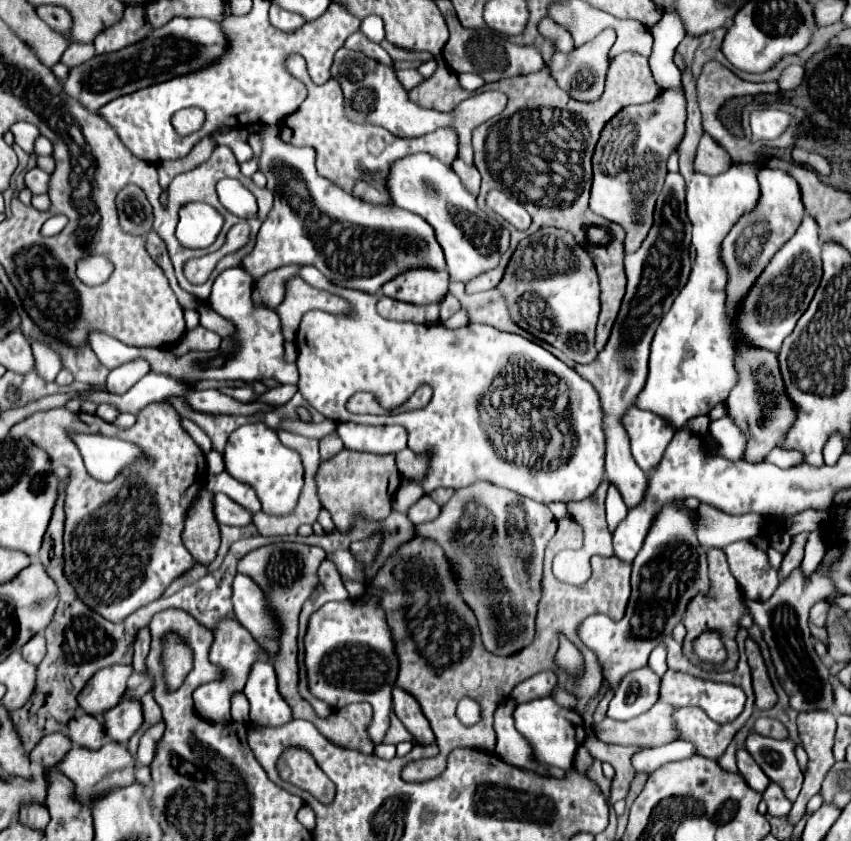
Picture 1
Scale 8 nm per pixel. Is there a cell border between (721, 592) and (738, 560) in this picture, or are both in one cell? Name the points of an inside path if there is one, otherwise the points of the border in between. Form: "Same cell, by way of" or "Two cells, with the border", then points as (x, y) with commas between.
Two cells, with the border (721, 548), (727, 557), (730, 573), (733, 573), (734, 579), (738, 582), (744, 598)

